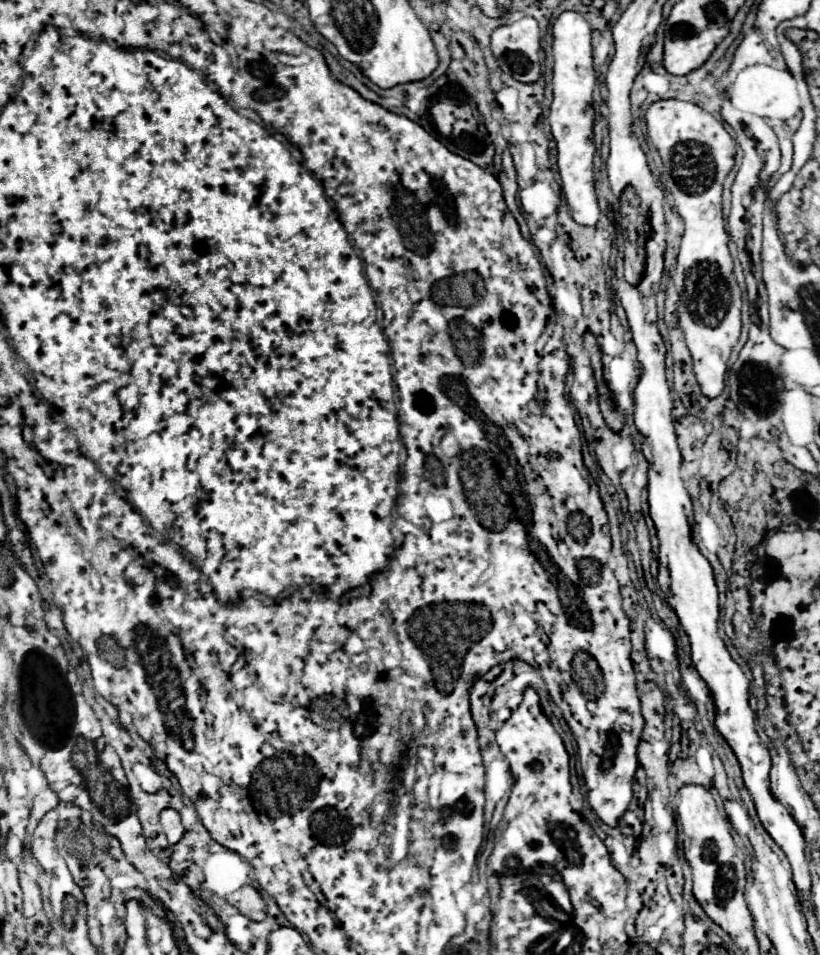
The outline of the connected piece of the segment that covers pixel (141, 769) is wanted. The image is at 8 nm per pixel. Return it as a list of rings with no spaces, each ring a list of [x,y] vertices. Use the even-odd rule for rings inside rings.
[[[138,763],[134,767],[134,773],[138,777],[138,781],[142,779],[142,789],[148,793],[156,793],[161,788],[161,776],[148,765]]]

